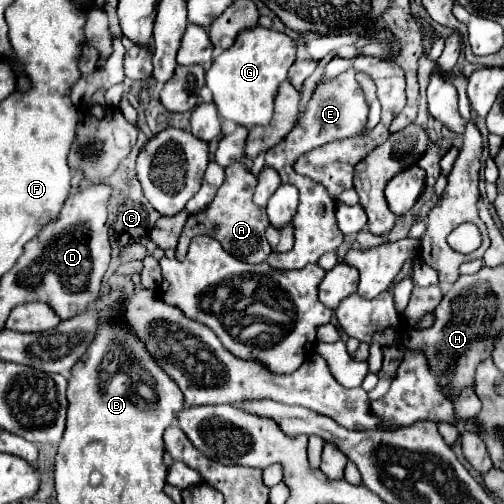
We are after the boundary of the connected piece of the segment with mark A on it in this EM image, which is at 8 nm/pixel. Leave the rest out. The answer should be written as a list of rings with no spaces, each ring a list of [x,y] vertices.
[[[244,162],[230,164],[226,168],[226,180],[220,186],[216,198],[210,202],[210,206],[206,210],[198,212],[198,214],[188,216],[188,222],[186,222],[186,226],[184,226],[184,230],[178,238],[176,258],[182,260],[186,256],[188,244],[194,236],[208,234],[208,236],[220,240],[222,248],[234,258],[238,258],[242,262],[250,262],[250,264],[264,262],[268,258],[268,254],[272,252],[270,244],[266,240],[266,228],[270,224],[268,224],[268,218],[266,218],[266,208],[256,206],[254,200],[252,200],[254,188],[256,188],[256,176],[244,166]]]

